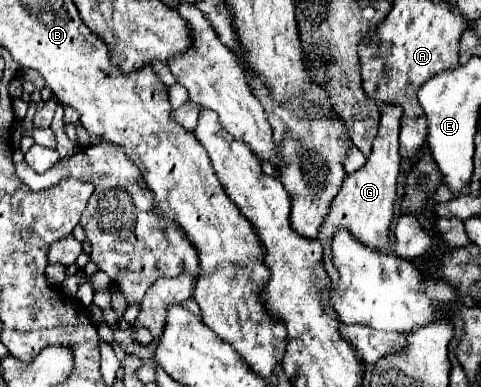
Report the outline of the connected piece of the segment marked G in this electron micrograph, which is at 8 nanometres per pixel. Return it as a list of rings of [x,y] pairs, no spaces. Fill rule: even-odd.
[[[380,105],[380,113],[382,113],[380,131],[374,139],[370,157],[366,159],[366,163],[360,171],[344,177],[344,183],[342,183],[338,195],[334,197],[330,211],[324,219],[324,225],[320,227],[320,233],[318,233],[318,239],[324,247],[324,267],[332,279],[332,287],[336,287],[340,275],[332,263],[330,243],[332,243],[332,237],[340,229],[352,231],[352,237],[370,249],[380,251],[388,245],[388,233],[390,233],[390,225],[392,225],[392,217],[394,217],[394,201],[396,201],[396,179],[400,173],[400,161],[402,161],[400,153],[398,153],[398,133],[400,133],[402,111],[396,105]]]

